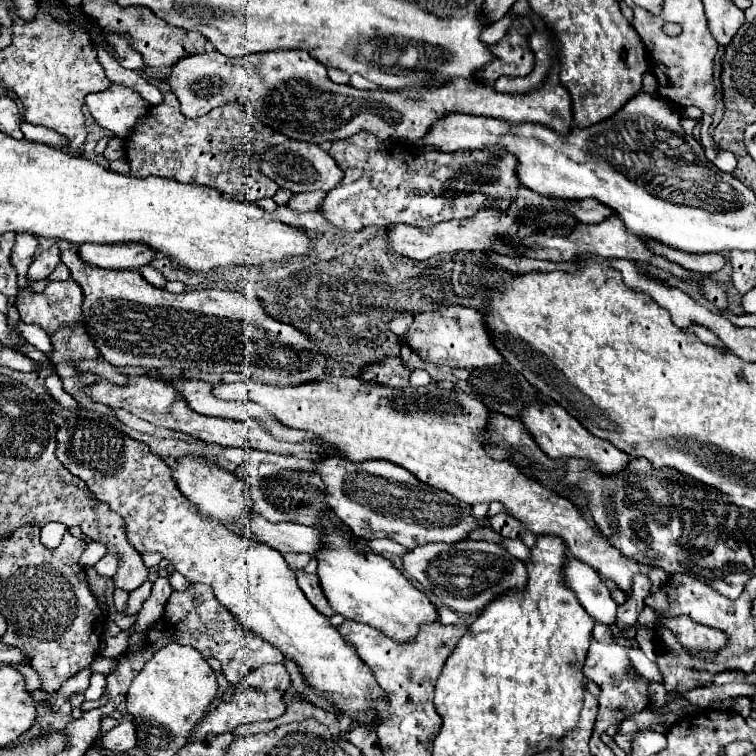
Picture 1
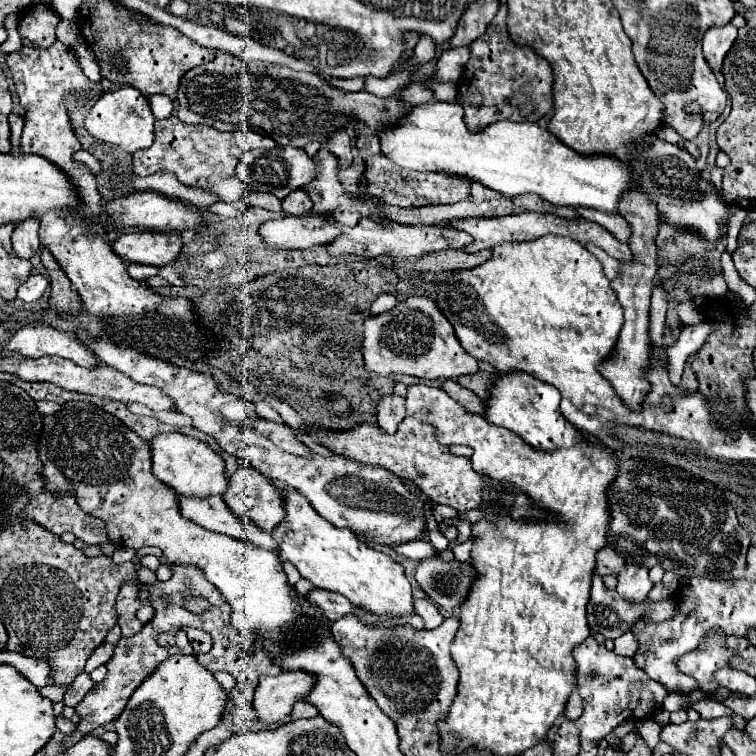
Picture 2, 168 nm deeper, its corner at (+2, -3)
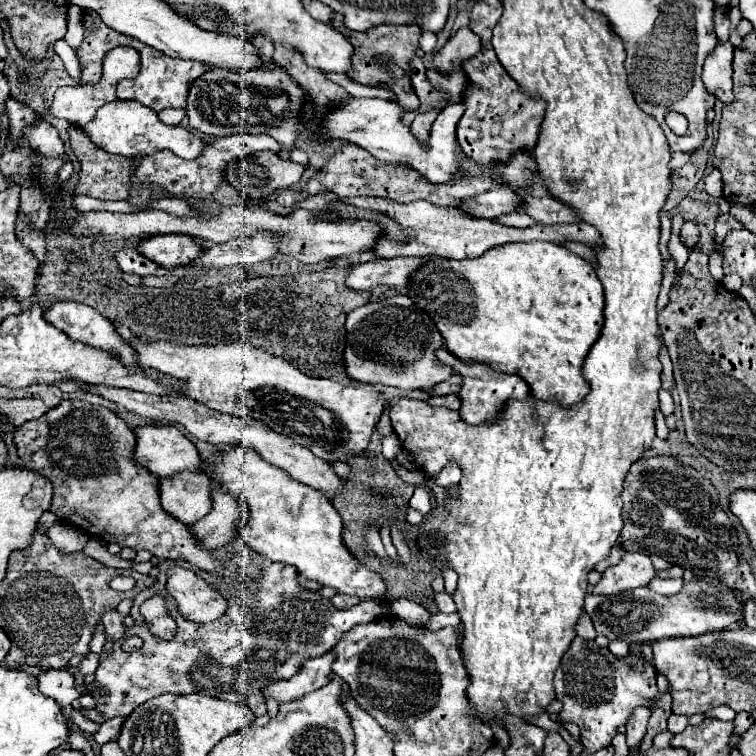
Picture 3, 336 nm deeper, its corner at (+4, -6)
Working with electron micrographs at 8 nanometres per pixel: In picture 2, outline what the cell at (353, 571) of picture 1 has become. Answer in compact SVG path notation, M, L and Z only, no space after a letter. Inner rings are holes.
M282 489L286 519L272 531L278 539L278 557L292 563L300 575L312 581L318 589L338 591L356 607L362 607L376 615L414 615L412 587L404 575L404 569L388 555L362 543L350 529L334 527L320 517L314 507L296 491Z

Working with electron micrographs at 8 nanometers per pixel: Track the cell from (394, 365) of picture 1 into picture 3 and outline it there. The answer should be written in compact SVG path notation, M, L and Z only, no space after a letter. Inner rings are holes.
M394 432L382 438L382 454L384 454L388 460L392 460L392 458L398 454L398 450L400 450L400 438L398 438Z

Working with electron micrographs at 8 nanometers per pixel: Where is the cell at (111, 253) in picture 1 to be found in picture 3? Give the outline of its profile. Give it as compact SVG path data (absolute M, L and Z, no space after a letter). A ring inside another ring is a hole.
M184 234L150 236L140 240L136 248L142 256L146 256L148 260L156 262L166 270L176 266L186 266L202 252L202 248L190 236Z

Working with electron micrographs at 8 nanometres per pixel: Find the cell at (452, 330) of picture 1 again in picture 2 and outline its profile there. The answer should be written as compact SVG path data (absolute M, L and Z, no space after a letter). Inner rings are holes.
M410 295L394 309L366 319L362 355L366 371L376 375L396 373L420 379L456 379L460 375L476 373L480 367L480 363L462 349L452 325L442 311L438 311L436 303L418 295Z

